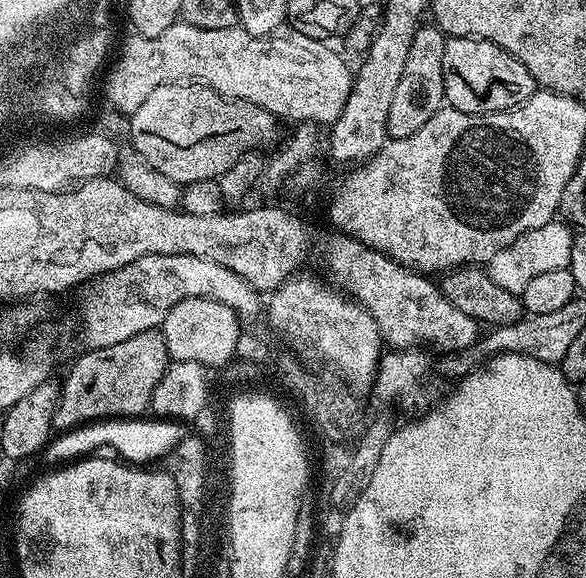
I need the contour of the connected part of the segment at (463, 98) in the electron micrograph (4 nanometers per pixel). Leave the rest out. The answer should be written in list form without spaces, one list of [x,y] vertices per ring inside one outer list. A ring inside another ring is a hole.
[[[450,36],[445,42],[442,59],[444,99],[447,107],[466,114],[505,112],[517,108],[538,91],[536,79],[506,50],[494,42],[477,40],[474,36]]]

